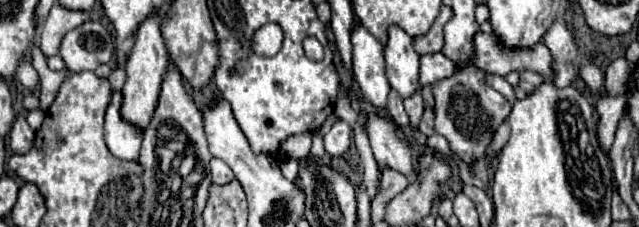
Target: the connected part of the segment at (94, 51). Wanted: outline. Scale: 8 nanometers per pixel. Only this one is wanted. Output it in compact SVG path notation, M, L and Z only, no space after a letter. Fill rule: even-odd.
M87 20L63 36L61 46L59 46L59 54L61 54L69 72L95 70L99 64L109 64L113 60L113 40L103 24Z

